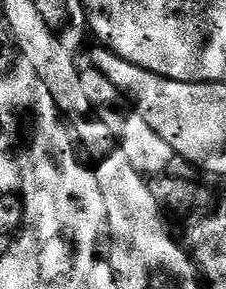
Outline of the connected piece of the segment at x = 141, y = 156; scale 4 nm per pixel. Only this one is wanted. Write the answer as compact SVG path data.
M90 68L83 73L82 84L84 92L88 94L90 105L95 108L106 106L100 110L100 117L106 123L106 127L114 133L115 140L118 141L118 147L124 152L124 156L128 160L128 164L132 164L132 168L136 168L144 176L162 176L192 180L196 174L195 167L182 157L175 155L172 148L168 148L168 144L164 144L164 140L160 140L160 136L156 136L156 132L152 132L152 128L148 128L148 124L144 124L144 120L138 114L117 110L116 107L110 106L114 101L119 101L120 95L115 90L114 85L99 73L98 70Z

